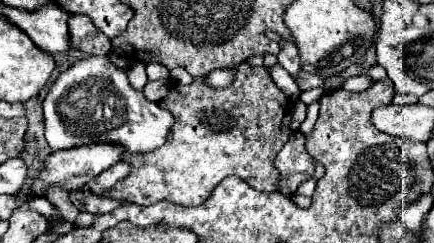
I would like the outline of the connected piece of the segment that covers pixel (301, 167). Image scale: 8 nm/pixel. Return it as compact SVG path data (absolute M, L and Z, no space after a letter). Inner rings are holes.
M292 133L292 139L282 147L282 151L274 159L274 167L278 171L278 193L292 195L296 193L302 181L308 181L314 175L314 159L308 155L304 147L304 133Z

